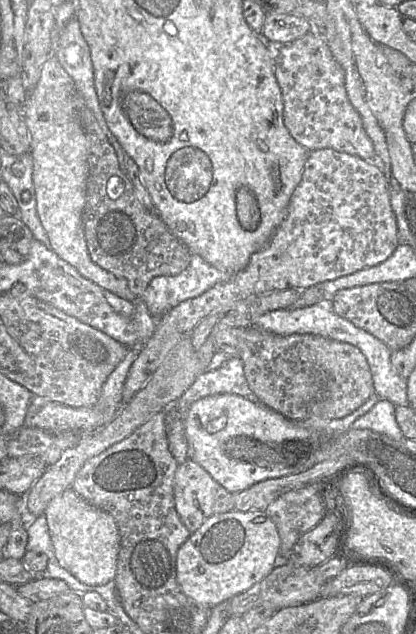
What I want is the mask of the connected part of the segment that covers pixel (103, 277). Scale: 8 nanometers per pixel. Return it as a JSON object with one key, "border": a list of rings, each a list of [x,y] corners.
{"border":[[[55,56],[43,64],[37,85],[27,92],[23,106],[30,133],[33,159],[33,185],[36,210],[50,241],[50,249],[72,265],[80,275],[118,297],[136,303],[140,297],[129,289],[127,281],[95,264],[89,255],[83,226],[83,210],[89,176],[89,142],[80,121],[85,101],[73,78]]]}

